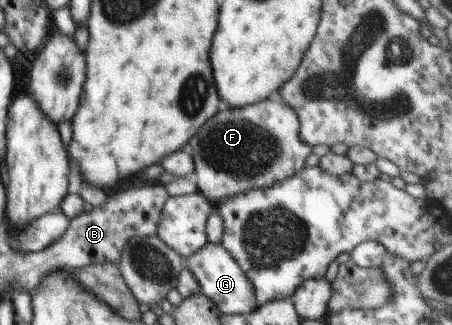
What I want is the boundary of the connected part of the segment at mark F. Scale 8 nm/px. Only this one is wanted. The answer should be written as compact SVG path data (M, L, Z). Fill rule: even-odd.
M275 94L273 98L268 98L243 108L227 108L217 112L211 120L208 120L197 134L191 136L187 142L187 150L195 162L195 172L193 177L196 180L197 190L212 203L217 204L223 198L233 198L241 192L253 190L253 188L267 188L273 186L285 178L297 174L303 170L307 156L311 154L312 147L305 144L300 138L301 122L299 114L279 96Z

